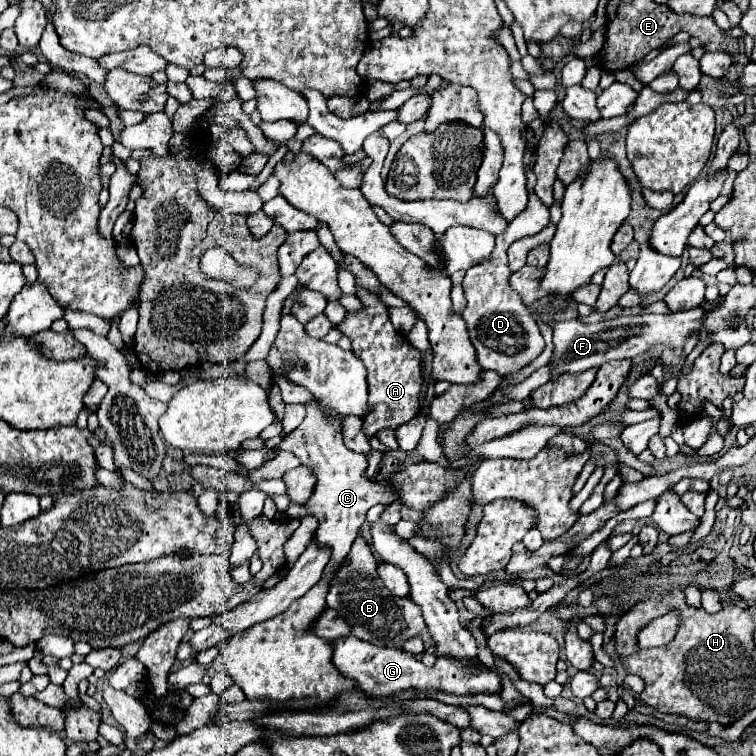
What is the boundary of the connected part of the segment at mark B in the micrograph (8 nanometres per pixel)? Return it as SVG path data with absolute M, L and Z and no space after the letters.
M362 537L354 541L344 565L338 571L338 581L326 595L326 603L328 607L336 609L346 623L350 623L350 633L354 637L378 647L402 647L406 639L420 635L424 629L420 607L410 597L396 597L386 591L376 573L376 559L370 551L370 545Z

